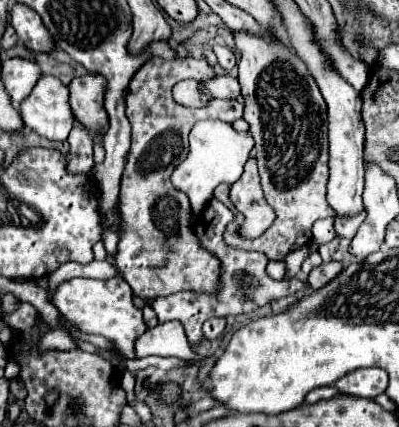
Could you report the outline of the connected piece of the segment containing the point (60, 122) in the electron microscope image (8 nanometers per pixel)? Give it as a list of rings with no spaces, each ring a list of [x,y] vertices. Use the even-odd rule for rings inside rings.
[[[43,75],[37,81],[19,113],[25,127],[51,141],[65,141],[75,120],[69,107],[69,89],[53,75]]]

